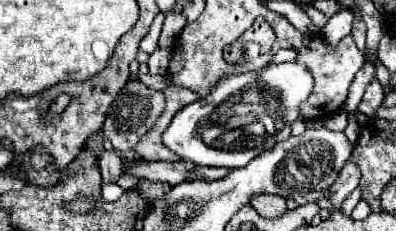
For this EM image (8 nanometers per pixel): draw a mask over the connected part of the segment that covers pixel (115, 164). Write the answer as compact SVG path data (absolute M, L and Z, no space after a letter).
M104 149L98 157L98 165L104 181L118 181L118 177L122 175L122 159L114 151Z

